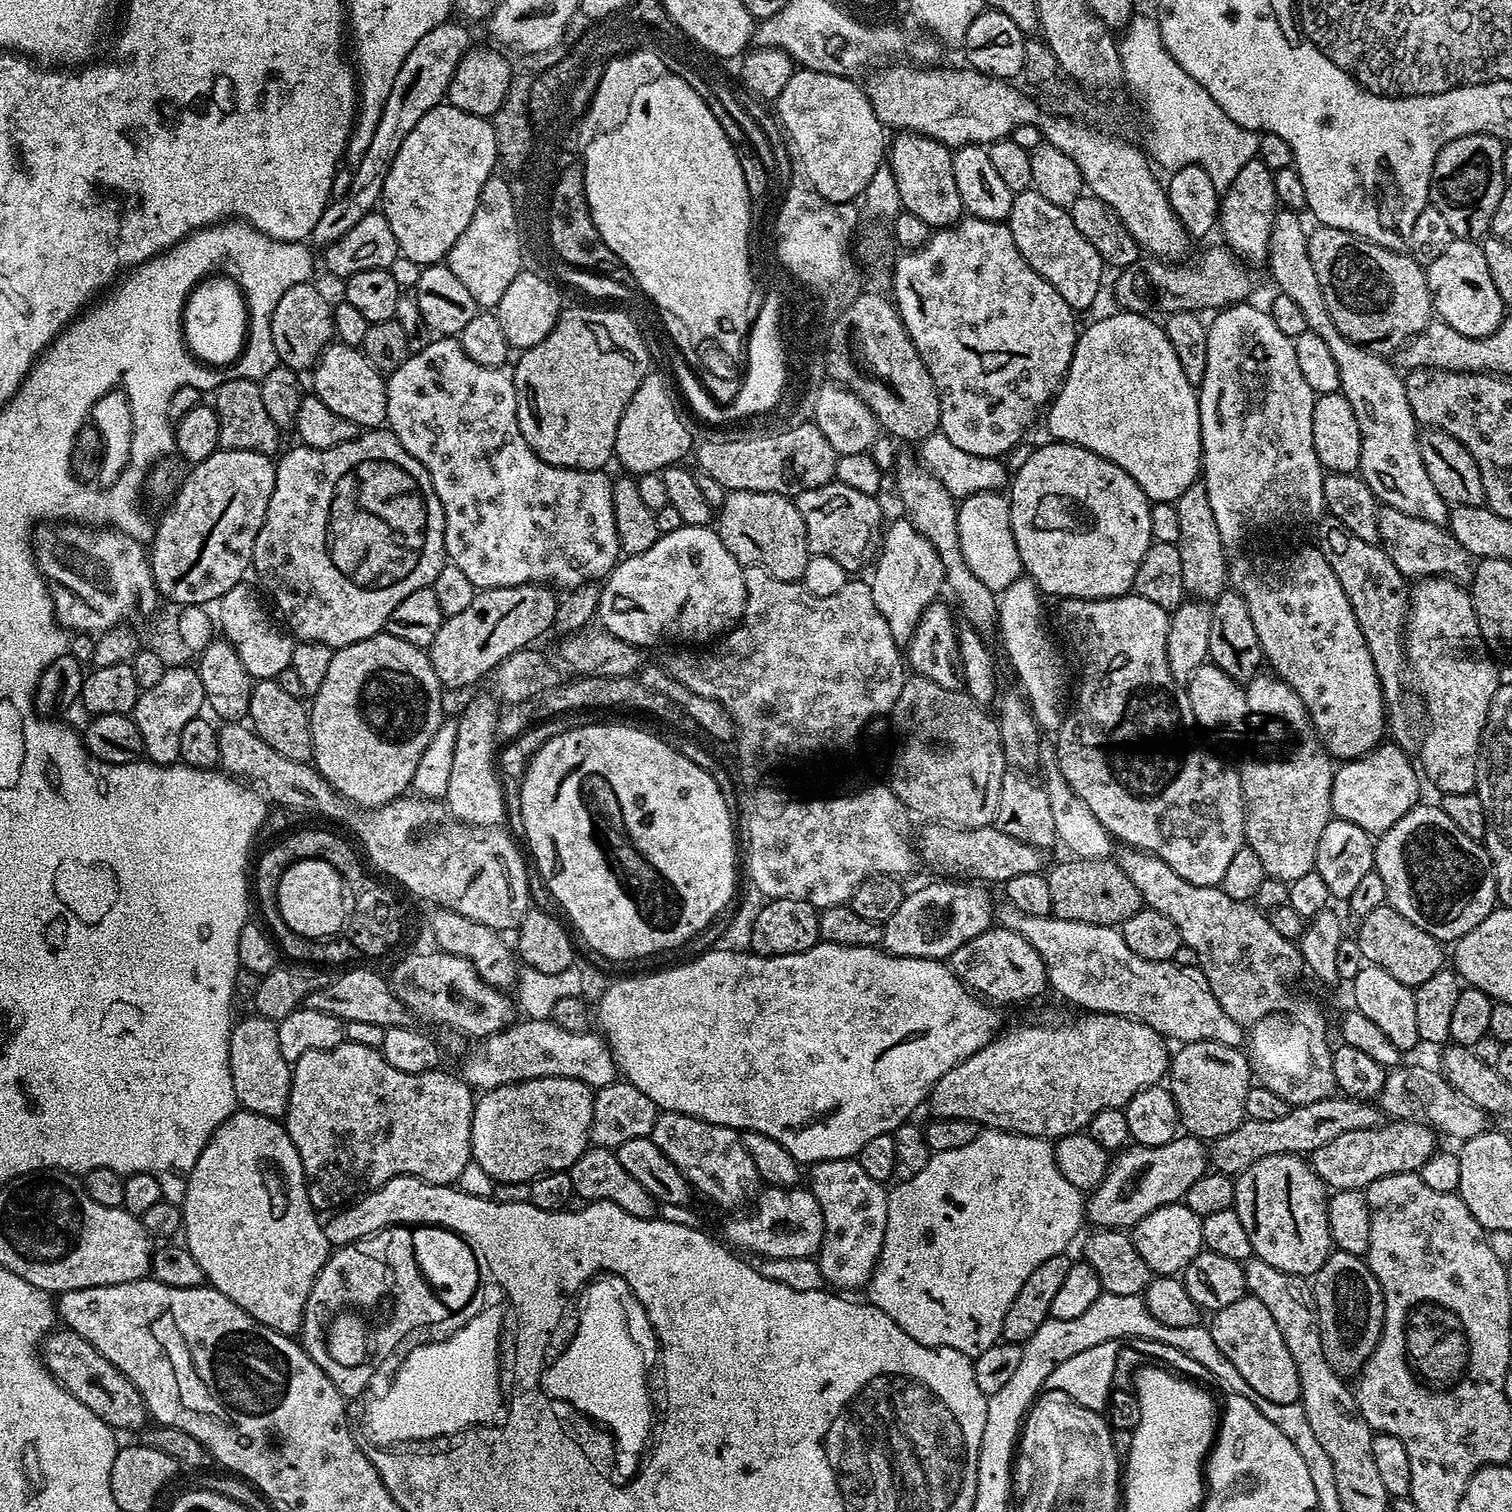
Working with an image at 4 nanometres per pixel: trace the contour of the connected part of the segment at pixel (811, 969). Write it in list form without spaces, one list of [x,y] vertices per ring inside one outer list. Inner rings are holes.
[[[823,942],[815,944],[810,950],[799,952],[798,954],[786,954],[785,956],[758,956],[751,950],[745,952],[720,952],[721,950],[709,950],[700,955],[697,960],[691,960],[685,964],[678,965],[677,968],[667,968],[661,972],[651,972],[645,976],[625,976],[616,978],[611,981],[612,984],[600,996],[600,1016],[598,1012],[598,1028],[605,1040],[608,1041],[608,1049],[612,1051],[612,1058],[616,1062],[619,1075],[628,1083],[638,1086],[638,1090],[642,1090],[642,1094],[646,1094],[646,1098],[650,1098],[650,1102],[654,1102],[657,1109],[666,1112],[681,1112],[687,1116],[693,1116],[699,1120],[705,1120],[711,1124],[720,1124],[723,1128],[735,1128],[744,1132],[757,1132],[758,1134],[766,1134],[770,1138],[774,1138],[774,1142],[778,1142],[786,1150],[790,1150],[790,1154],[801,1166],[811,1166],[818,1162],[830,1162],[831,1160],[851,1160],[856,1158],[862,1150],[862,1146],[866,1145],[870,1139],[879,1135],[886,1135],[895,1132],[899,1124],[905,1123],[909,1119],[908,1116],[920,1103],[929,1099],[930,1093],[934,1085],[940,1081],[942,1074],[949,1072],[954,1066],[958,1066],[966,1058],[970,1058],[970,1054],[974,1054],[978,1050],[982,1050],[992,1040],[996,1039],[1002,1031],[1002,1023],[1000,1024],[999,1007],[993,1006],[991,1003],[985,1002],[975,992],[971,991],[963,982],[953,974],[951,967],[942,960],[927,960],[926,958],[910,958],[909,956],[891,956],[889,952],[885,952],[883,947],[877,946],[867,948],[866,946],[838,946],[837,944],[825,944]]]

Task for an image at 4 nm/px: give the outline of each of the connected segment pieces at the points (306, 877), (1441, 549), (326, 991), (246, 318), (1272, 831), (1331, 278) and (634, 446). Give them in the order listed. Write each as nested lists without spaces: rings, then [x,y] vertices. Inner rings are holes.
[[[302,858],[297,864],[291,864],[275,885],[274,903],[280,910],[281,918],[290,930],[299,936],[308,936],[311,940],[332,938],[346,924],[346,889],[344,880],[336,871],[321,860]]]
[[[1381,507],[1378,530],[1380,547],[1394,562],[1394,566],[1398,566],[1405,578],[1446,576],[1449,580],[1464,582],[1474,571],[1468,551],[1454,539],[1447,527],[1426,522],[1422,518],[1414,518],[1410,514],[1402,514],[1402,510]]]
[[[349,967],[341,976],[333,975],[324,988],[314,990],[304,999],[303,1007],[310,1010],[322,1010],[326,1014],[334,1014],[334,1018],[345,1022],[371,1022],[374,1026],[389,1028],[406,1028],[410,1024],[410,1013],[387,979],[384,980],[376,972],[368,968]]]
[[[200,276],[195,279],[193,289],[188,291],[196,296],[190,300],[186,312],[182,312],[182,350],[194,358],[194,362],[200,366],[198,370],[218,374],[218,372],[226,372],[226,368],[232,368],[232,372],[234,372],[240,366],[240,362],[246,360],[246,356],[248,356],[252,334],[254,334],[252,304],[242,304],[238,292],[234,290],[235,286],[237,286],[237,282],[230,281],[230,278],[222,280],[222,278]]]
[[[1257,674],[1256,677],[1246,686],[1246,706],[1248,707],[1248,719],[1246,721],[1246,737],[1248,736],[1248,753],[1244,756],[1244,761],[1238,764],[1240,773],[1240,785],[1244,795],[1244,839],[1247,847],[1258,854],[1258,859],[1262,862],[1262,870],[1265,877],[1270,880],[1281,880],[1284,884],[1290,885],[1294,878],[1302,878],[1302,874],[1310,874],[1316,866],[1316,855],[1318,854],[1318,838],[1322,838],[1322,830],[1326,830],[1328,821],[1333,819],[1332,815],[1332,774],[1334,771],[1333,757],[1328,755],[1324,749],[1324,744],[1316,736],[1316,731],[1312,729],[1312,722],[1308,719],[1306,706],[1302,706],[1302,698],[1286,682],[1275,674]]]
[[[1316,226],[1316,229],[1313,227],[1309,231],[1308,249],[1318,286],[1322,286],[1322,298],[1326,298],[1326,310],[1330,310],[1334,326],[1338,326],[1338,330],[1342,330],[1342,334],[1350,338],[1350,342],[1361,344],[1372,352],[1396,354],[1413,336],[1433,323],[1432,295],[1428,289],[1425,269],[1414,262],[1407,251],[1391,252],[1381,244],[1356,235],[1355,231],[1327,226]]]
[[[649,371],[648,376],[634,390],[634,398],[630,398],[630,406],[622,414],[622,422],[618,422],[616,435],[615,459],[620,459],[620,464],[625,473],[643,474],[646,472],[661,473],[665,468],[670,468],[681,463],[684,455],[691,453],[694,448],[692,436],[676,409],[676,400],[668,389],[668,384],[656,373]]]

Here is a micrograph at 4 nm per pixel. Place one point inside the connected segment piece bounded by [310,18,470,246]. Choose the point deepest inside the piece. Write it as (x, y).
(422, 82)

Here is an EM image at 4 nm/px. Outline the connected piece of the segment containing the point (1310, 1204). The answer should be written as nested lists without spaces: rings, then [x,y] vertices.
[[[1295,1152],[1286,1154],[1270,1154],[1270,1158],[1262,1158],[1254,1162],[1244,1172],[1235,1177],[1236,1203],[1234,1205],[1238,1218],[1242,1218],[1242,1227],[1246,1230],[1246,1238],[1250,1238],[1250,1246],[1255,1259],[1270,1262],[1278,1270],[1286,1274],[1294,1274],[1311,1278],[1326,1262],[1329,1252],[1333,1251],[1332,1235],[1328,1229],[1328,1197],[1329,1189],[1320,1181],[1311,1163],[1303,1155]]]

